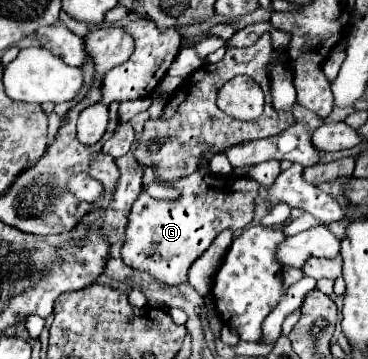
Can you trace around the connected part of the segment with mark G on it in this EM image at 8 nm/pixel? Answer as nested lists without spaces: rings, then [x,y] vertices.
[[[207,159],[203,161],[201,171],[195,171],[193,175],[179,181],[161,185],[177,187],[181,191],[181,199],[157,201],[143,191],[129,213],[129,225],[121,255],[125,265],[147,271],[161,283],[179,285],[187,281],[191,263],[195,263],[205,253],[205,249],[221,231],[237,231],[251,223],[253,201],[259,193],[259,185],[249,177],[227,179],[213,175],[207,169]]]

